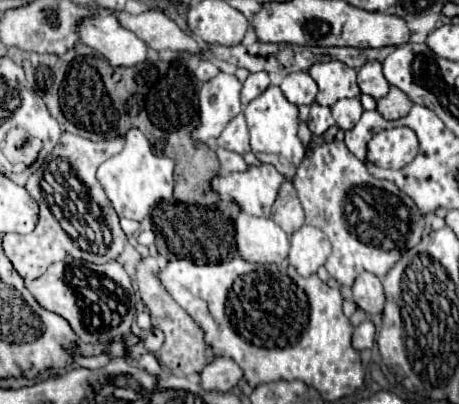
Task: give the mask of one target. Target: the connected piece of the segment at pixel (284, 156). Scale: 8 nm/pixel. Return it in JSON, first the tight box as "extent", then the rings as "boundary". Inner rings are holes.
{"extent":[243,87,305,181],"boundary":[[[269,87],[265,93],[261,93],[257,99],[253,99],[249,105],[243,109],[245,119],[247,119],[247,129],[251,135],[251,151],[261,163],[273,165],[283,177],[289,177],[293,181],[297,165],[305,157],[305,147],[301,145],[297,137],[299,129],[299,111],[293,103],[289,103],[279,87]]]}

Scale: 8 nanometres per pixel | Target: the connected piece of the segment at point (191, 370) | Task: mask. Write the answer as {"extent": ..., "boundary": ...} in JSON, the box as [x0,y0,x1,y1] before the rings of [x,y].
{"extent":[137,257,213,375],"boundary":[[[147,257],[139,263],[137,267],[137,285],[138,291],[141,293],[141,299],[145,301],[151,317],[155,317],[155,327],[161,329],[165,333],[165,343],[159,351],[159,361],[169,367],[175,375],[197,375],[201,373],[201,369],[213,361],[213,353],[211,349],[205,345],[203,341],[203,331],[199,329],[199,325],[173,301],[173,297],[163,289],[163,285],[159,283],[159,279],[155,277],[159,265],[153,257]]]}

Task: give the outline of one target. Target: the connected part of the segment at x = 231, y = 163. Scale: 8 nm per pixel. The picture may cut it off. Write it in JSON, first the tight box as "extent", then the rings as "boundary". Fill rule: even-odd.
{"extent":[217,149,247,173],"boundary":[[[217,149],[217,157],[219,157],[223,173],[233,173],[233,171],[245,171],[247,169],[247,163],[243,161],[243,157],[239,153],[233,153],[229,149]]]}

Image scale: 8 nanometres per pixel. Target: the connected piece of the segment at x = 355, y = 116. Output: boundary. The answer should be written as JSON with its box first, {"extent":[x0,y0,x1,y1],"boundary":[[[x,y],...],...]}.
{"extent":[331,97,363,131],"boundary":[[[355,97],[355,99],[337,101],[331,107],[331,111],[333,111],[333,117],[337,121],[337,127],[347,131],[347,129],[353,129],[353,125],[357,125],[357,121],[361,119],[363,107],[361,107],[361,101]]]}

